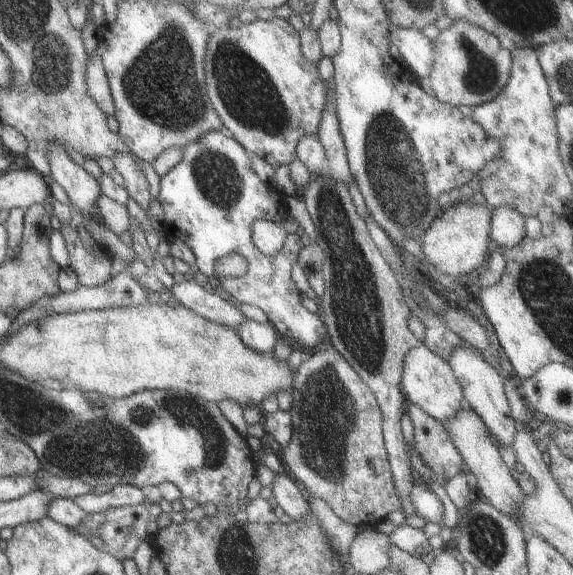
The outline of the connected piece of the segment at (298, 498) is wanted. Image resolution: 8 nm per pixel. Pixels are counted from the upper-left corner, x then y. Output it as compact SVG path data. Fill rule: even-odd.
M274 473L274 482L269 488L276 504L290 521L304 519L309 514L309 504L306 496L301 494L298 486L286 474Z

